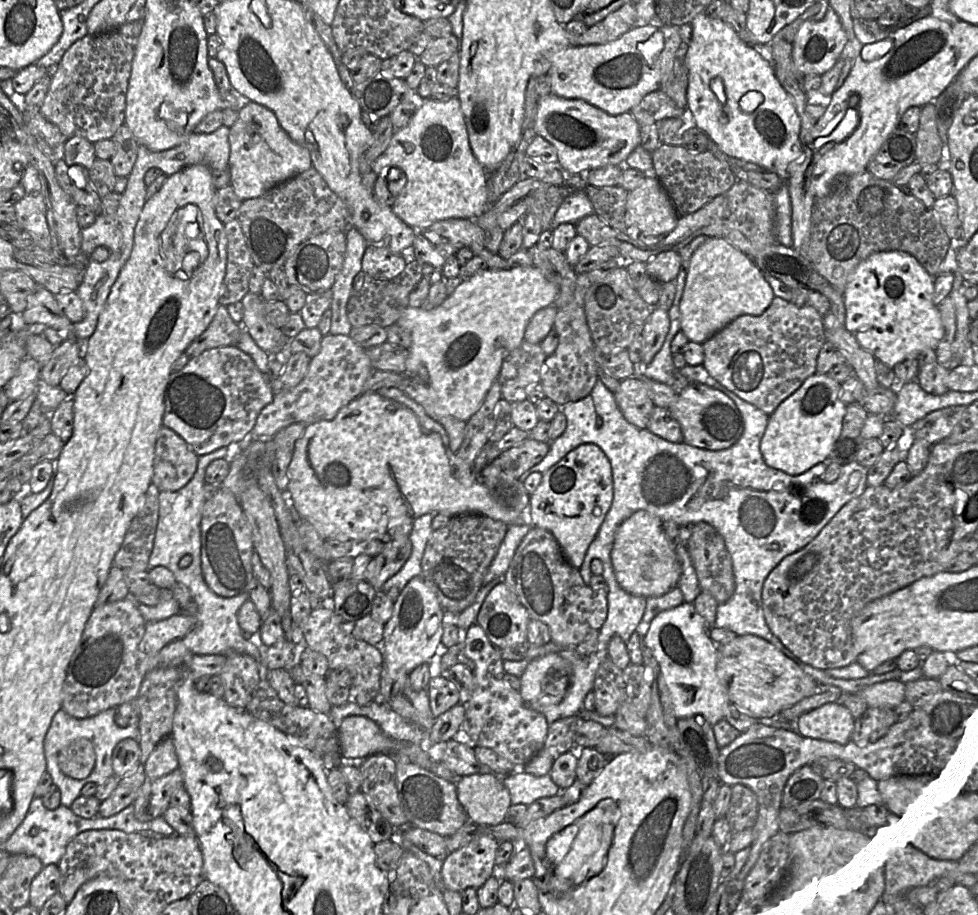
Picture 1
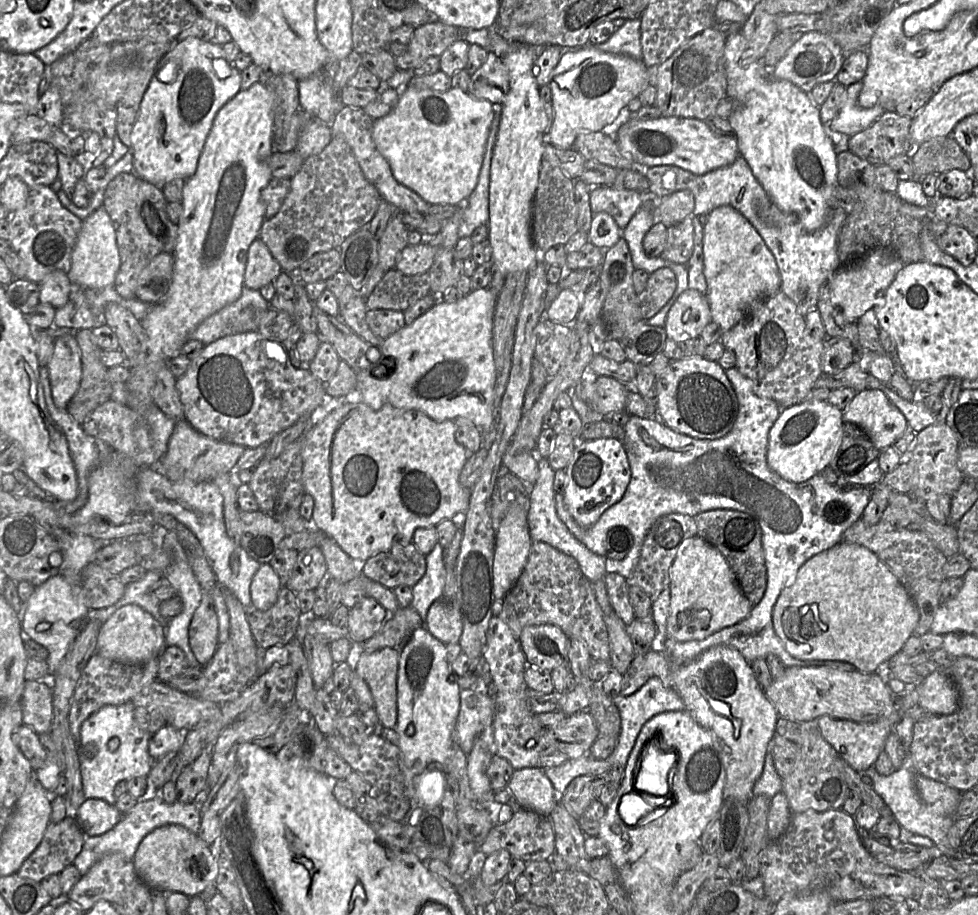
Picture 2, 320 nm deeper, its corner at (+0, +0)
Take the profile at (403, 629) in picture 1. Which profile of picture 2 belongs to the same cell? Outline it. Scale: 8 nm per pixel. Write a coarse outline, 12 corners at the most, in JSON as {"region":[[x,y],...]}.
{"region":[[425,626],[399,651],[407,796],[448,788],[461,688]]}

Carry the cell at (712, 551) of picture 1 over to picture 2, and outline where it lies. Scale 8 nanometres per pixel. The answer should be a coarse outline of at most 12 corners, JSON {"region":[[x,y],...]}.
{"region":[[714,509],[697,535],[726,558],[753,606],[767,587],[762,530],[751,515]]}

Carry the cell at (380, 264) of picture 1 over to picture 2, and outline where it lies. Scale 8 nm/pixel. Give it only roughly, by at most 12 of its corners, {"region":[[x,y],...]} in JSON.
{"region":[[407,245],[395,269],[405,275],[429,272],[435,248]]}

